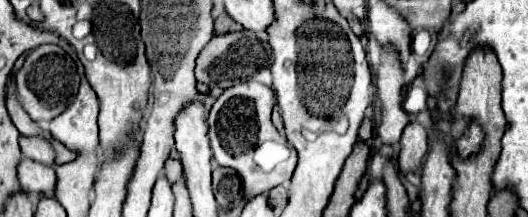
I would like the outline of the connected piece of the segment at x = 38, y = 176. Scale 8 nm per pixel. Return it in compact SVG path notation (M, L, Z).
M23 157L17 165L17 179L19 179L23 191L35 191L35 193L53 197L53 189L55 189L53 167Z

